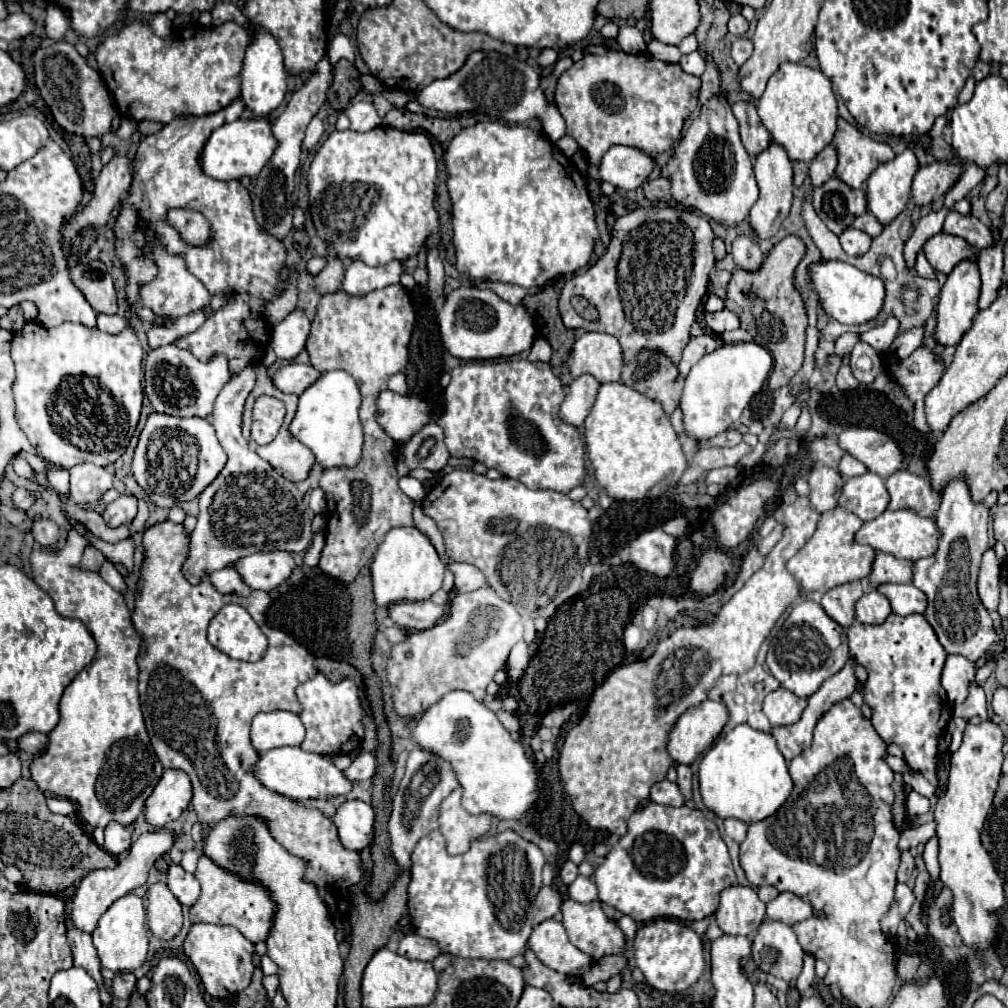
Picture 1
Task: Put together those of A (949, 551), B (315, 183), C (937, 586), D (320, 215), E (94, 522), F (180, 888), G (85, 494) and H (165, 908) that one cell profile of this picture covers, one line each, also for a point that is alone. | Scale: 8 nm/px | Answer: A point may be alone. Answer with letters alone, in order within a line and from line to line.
A C
B D
E
F
G
H

